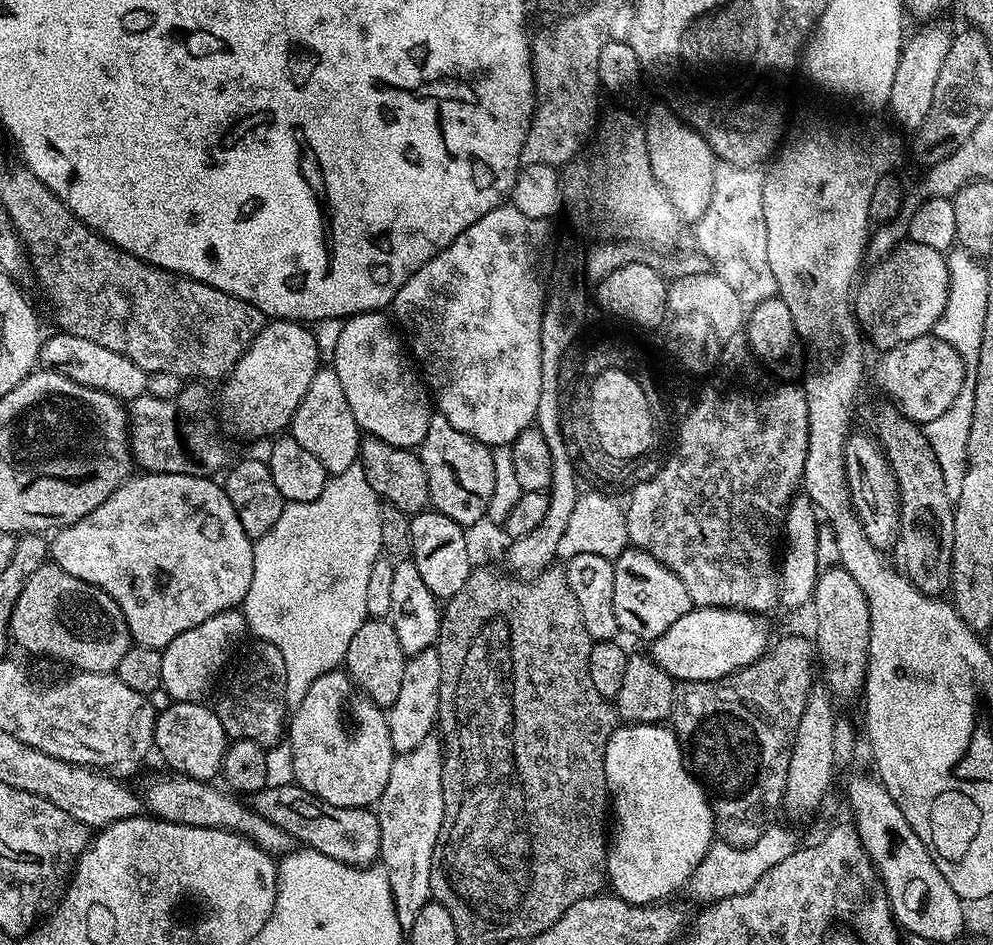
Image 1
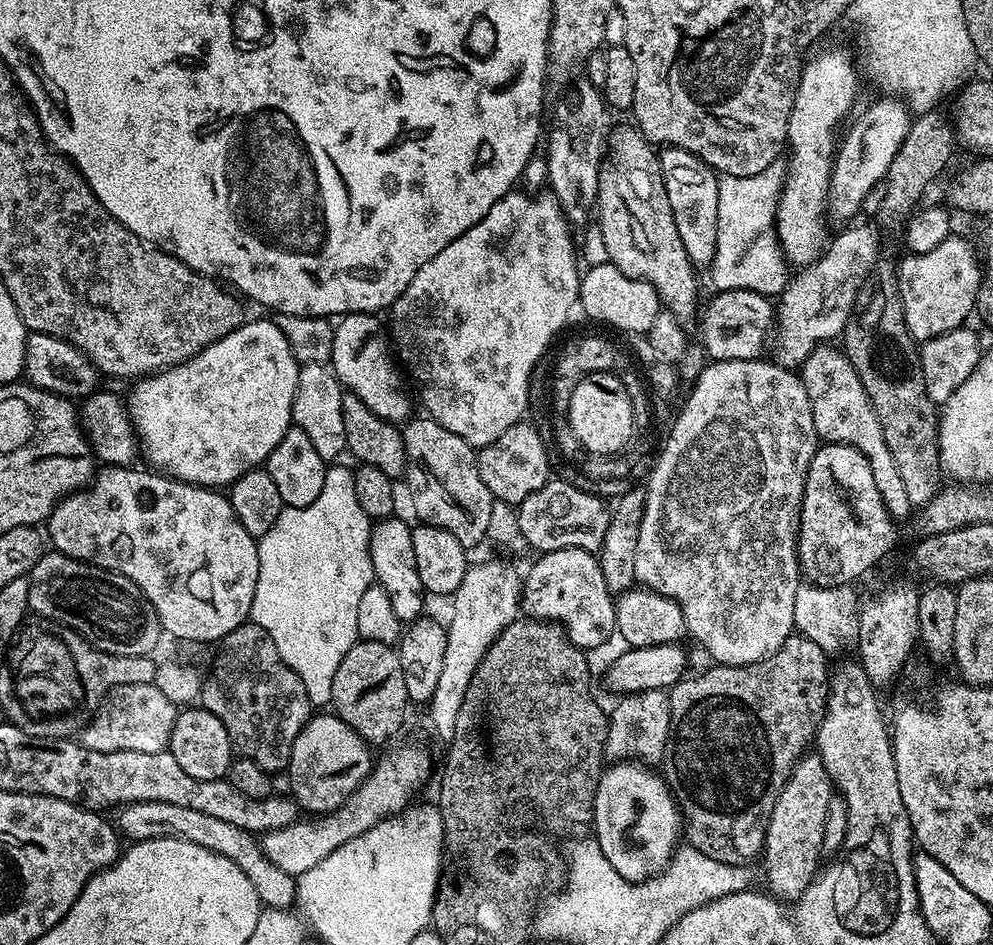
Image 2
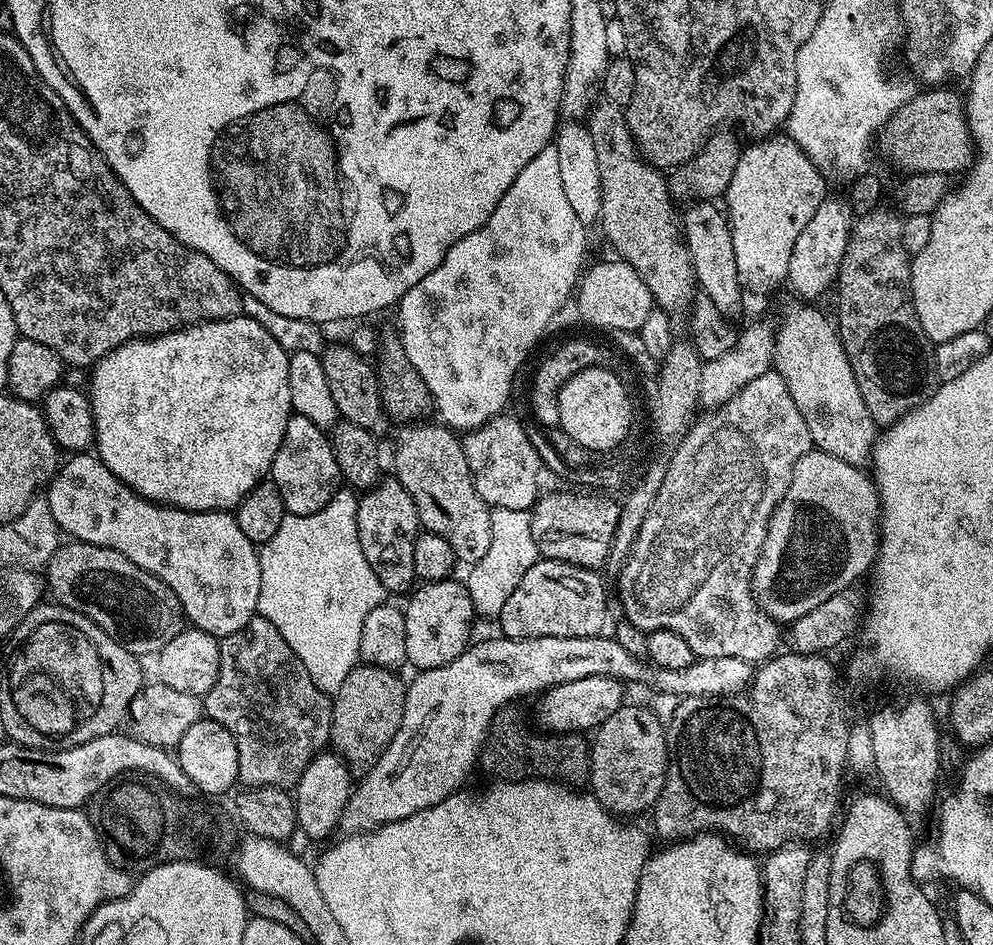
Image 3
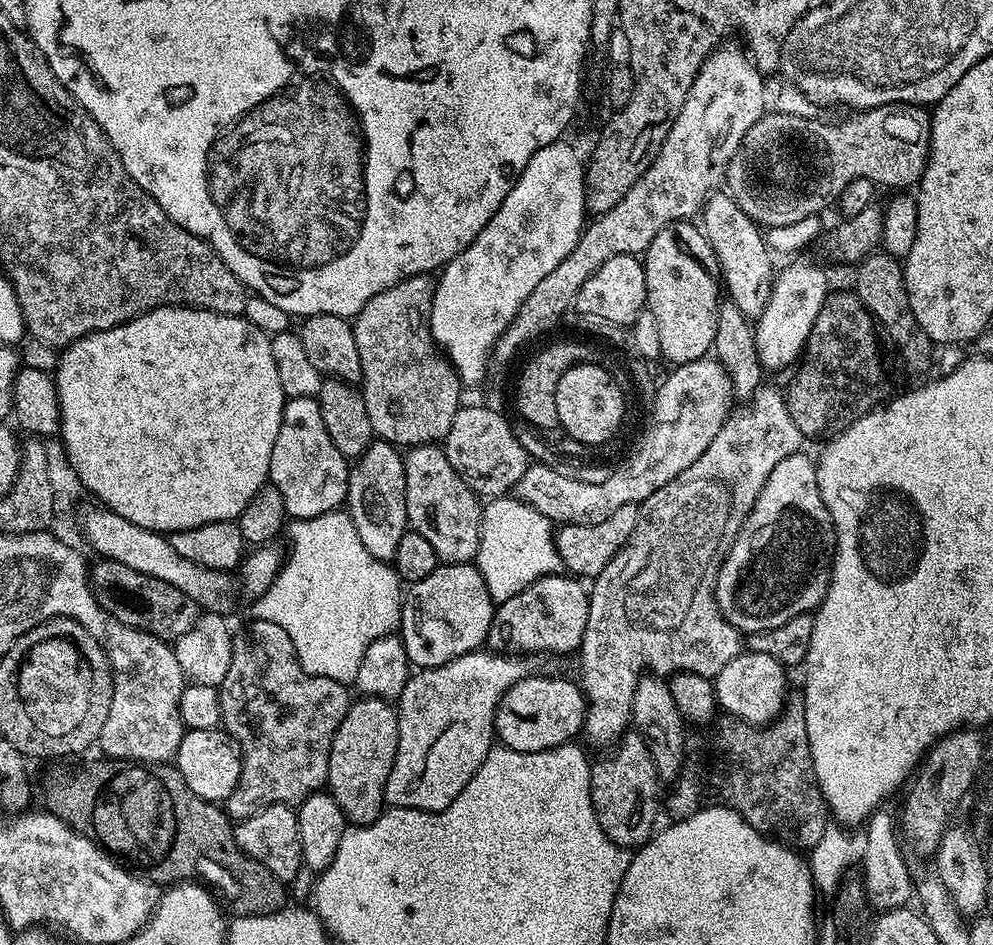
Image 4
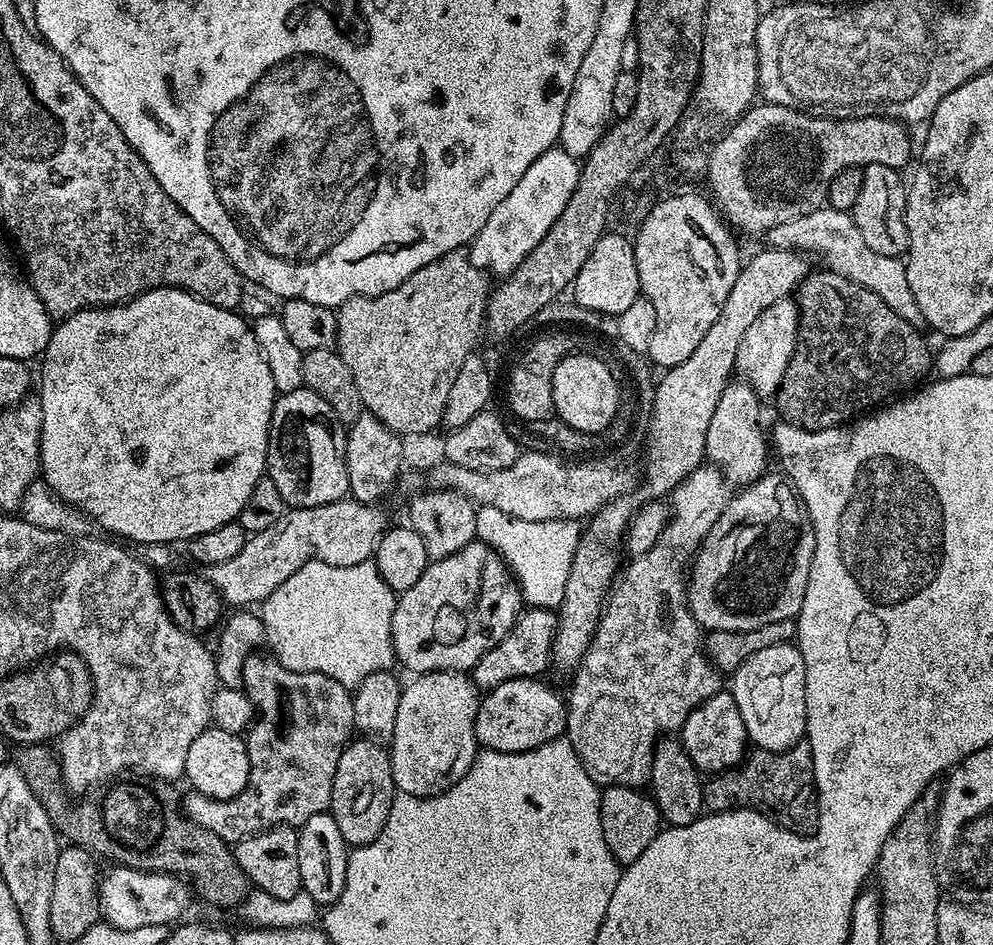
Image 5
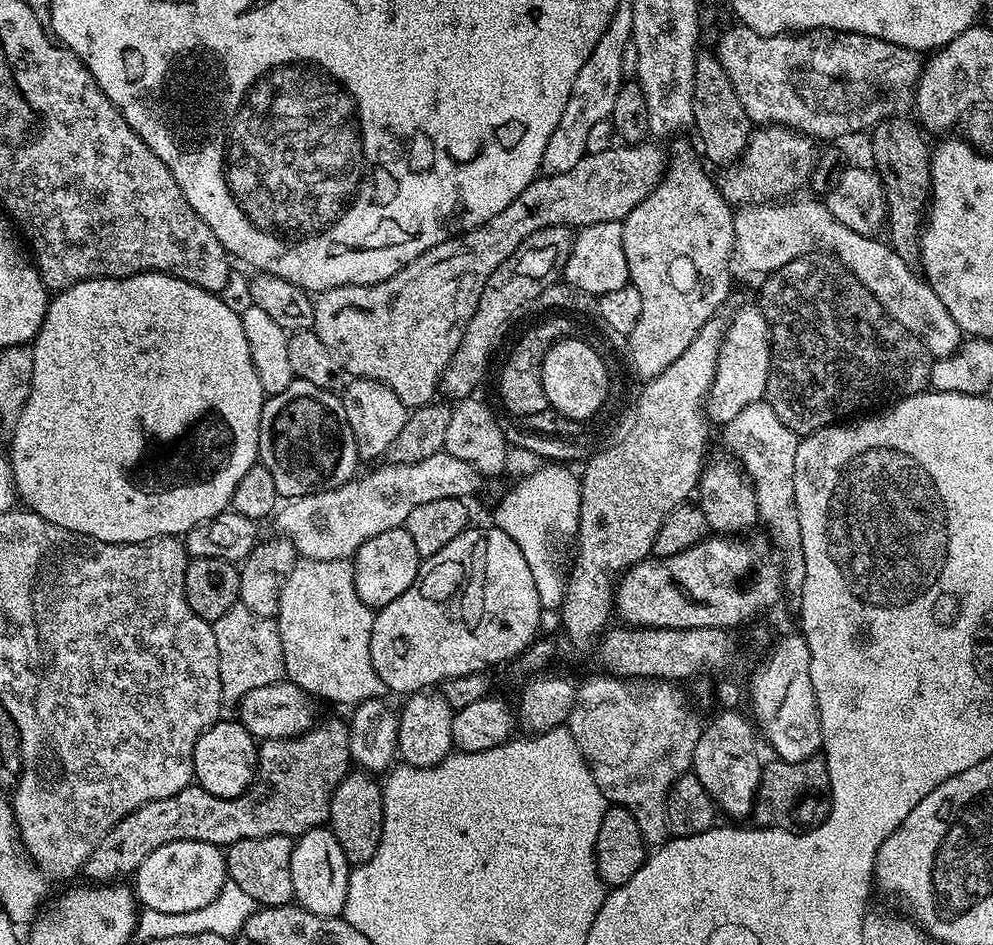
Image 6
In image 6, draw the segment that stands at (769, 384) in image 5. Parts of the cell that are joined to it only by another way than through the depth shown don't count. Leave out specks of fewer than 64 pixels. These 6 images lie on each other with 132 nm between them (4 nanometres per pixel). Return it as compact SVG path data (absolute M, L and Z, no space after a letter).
M752 306L752 308L740 308L736 313L733 311L728 322L728 329L724 331L722 346L718 350L716 377L710 386L706 401L706 416L713 425L723 426L728 424L734 418L738 418L738 414L742 414L742 410L746 410L746 406L759 404L764 400L771 353L772 345L768 338L768 323L762 314L762 310L758 306Z

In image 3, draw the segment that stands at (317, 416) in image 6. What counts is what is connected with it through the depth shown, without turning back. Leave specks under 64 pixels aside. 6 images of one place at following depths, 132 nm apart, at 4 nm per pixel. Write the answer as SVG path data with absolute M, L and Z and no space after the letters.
M293 414L286 422L286 434L282 434L282 446L274 454L270 479L282 494L284 510L290 516L318 514L325 508L342 488L342 477L329 433L314 426L310 418Z

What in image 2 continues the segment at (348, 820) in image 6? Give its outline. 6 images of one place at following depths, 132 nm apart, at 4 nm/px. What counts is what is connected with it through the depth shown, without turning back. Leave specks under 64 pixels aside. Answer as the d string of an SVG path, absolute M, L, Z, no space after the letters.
M357 639L346 658L332 676L330 699L335 715L345 720L369 745L384 744L404 724L404 715L410 709L406 694L406 678L402 678L400 653L393 645Z

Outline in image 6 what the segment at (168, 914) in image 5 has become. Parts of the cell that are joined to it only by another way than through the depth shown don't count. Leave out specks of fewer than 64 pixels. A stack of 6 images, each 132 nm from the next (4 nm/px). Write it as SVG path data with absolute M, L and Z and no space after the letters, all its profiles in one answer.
M166 842L136 868L135 880L134 895L144 908L162 910L162 914L199 910L218 898L228 880L226 852L210 842Z

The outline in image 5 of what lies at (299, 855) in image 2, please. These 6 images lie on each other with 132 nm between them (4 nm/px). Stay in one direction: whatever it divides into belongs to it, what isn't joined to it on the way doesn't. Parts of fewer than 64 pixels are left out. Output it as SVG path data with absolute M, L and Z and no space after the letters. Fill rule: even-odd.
M789 642L769 646L766 650L758 650L758 654L750 654L736 672L731 673L730 691L734 702L738 702L738 714L742 714L742 722L748 731L749 741L755 747L765 748L771 752L785 752L805 739L808 730L806 718L806 670L799 647ZM426 672L400 689L398 719L390 738L392 777L399 791L437 796L470 770L478 751L474 718L481 693L462 672Z

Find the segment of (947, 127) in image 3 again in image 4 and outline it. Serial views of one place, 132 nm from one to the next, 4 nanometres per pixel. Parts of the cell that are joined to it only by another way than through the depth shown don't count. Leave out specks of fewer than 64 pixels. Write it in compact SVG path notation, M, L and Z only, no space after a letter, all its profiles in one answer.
M887 104L886 106L878 106L877 108L865 108L857 111L849 120L844 120L840 125L827 124L824 120L816 120L817 118L809 118L806 116L795 116L794 114L786 114L785 112L769 111L758 122L754 122L754 126L750 126L750 130L744 139L744 145L736 151L734 158L728 167L726 177L726 191L729 196L734 198L734 202L738 202L738 206L743 212L755 220L757 224L765 229L777 228L778 226L790 226L790 222L802 222L802 218L810 218L817 214L823 213L823 208L830 205L837 199L837 196L847 186L848 183L854 182L855 179L868 178L873 181L876 186L881 189L896 188L892 190L908 190L911 186L919 185L922 174L928 165L928 151L930 150L930 138L932 137L932 114L925 105L922 104Z

